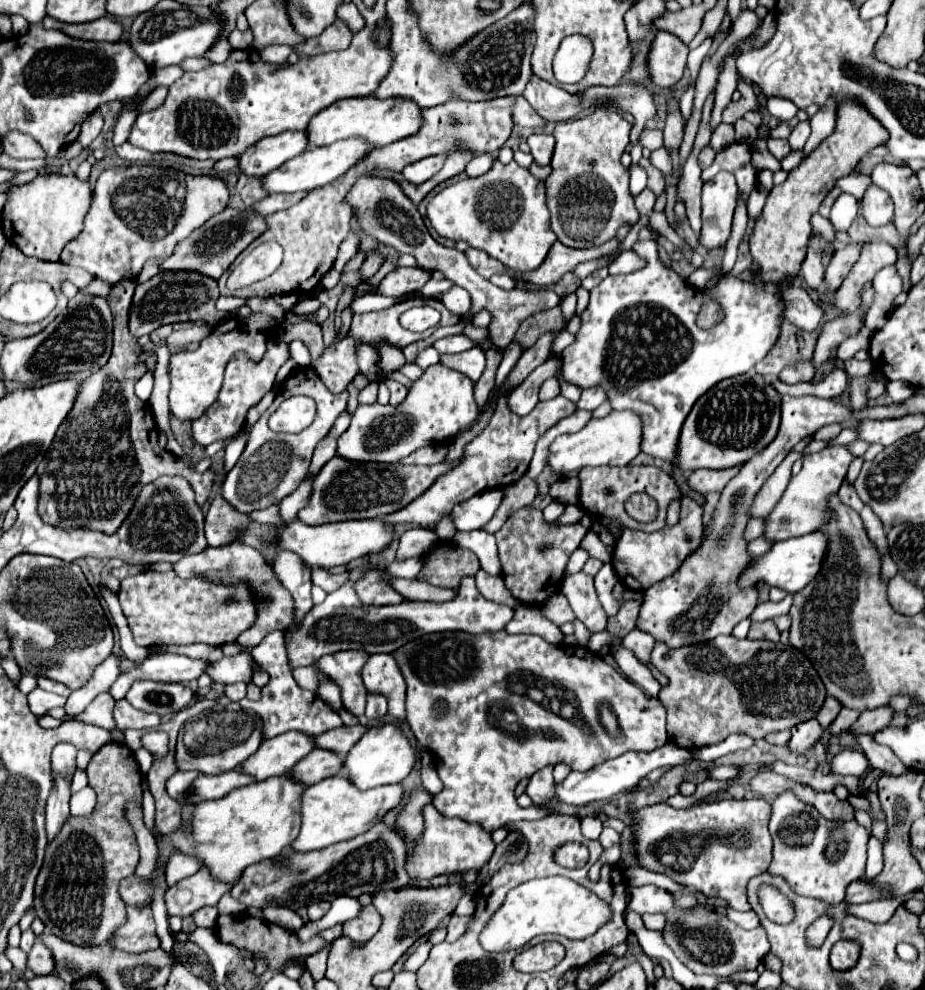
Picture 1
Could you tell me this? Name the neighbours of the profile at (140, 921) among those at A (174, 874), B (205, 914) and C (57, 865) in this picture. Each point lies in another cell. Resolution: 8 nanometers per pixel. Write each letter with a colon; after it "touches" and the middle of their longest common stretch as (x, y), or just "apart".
A: apart
B: apart
C: touches (120, 924)

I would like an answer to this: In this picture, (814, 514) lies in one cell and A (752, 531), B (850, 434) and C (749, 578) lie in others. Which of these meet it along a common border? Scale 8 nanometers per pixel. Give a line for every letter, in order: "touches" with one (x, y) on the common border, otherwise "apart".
A: touches (765, 526)
B: touches (838, 443)
C: touches (796, 535)

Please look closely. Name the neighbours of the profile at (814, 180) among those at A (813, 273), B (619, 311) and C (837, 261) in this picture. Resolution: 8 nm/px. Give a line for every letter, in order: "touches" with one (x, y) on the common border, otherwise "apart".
A: touches (804, 257)
B: touches (778, 279)
C: apart

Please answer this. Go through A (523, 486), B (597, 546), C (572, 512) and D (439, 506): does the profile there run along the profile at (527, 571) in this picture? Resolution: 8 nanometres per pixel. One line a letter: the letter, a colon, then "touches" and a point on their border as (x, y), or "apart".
A: touches (510, 515)
B: touches (583, 538)
C: touches (567, 524)
D: apart

